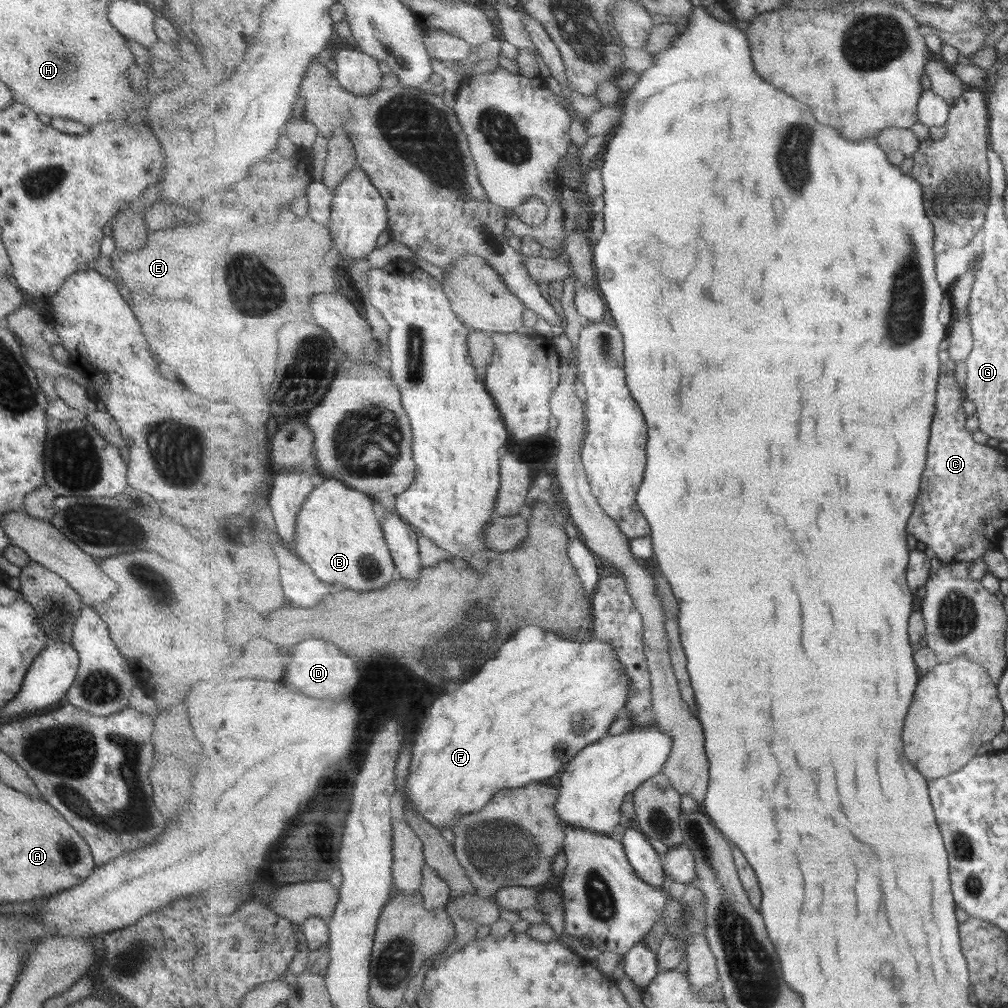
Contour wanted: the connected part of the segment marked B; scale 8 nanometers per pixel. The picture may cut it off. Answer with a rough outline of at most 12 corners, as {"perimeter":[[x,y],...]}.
{"perimeter":[[337,478],[307,497],[295,552],[323,582],[396,578],[375,497]]}

